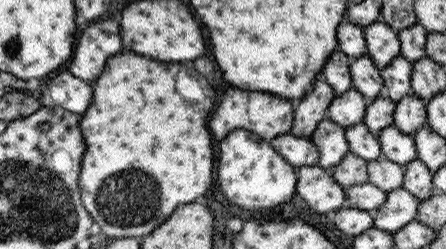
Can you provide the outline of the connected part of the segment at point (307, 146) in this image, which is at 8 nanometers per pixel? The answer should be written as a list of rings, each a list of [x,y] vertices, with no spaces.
[[[288,133],[276,136],[268,143],[294,170],[302,166],[315,166],[319,160],[316,145],[310,139]]]

